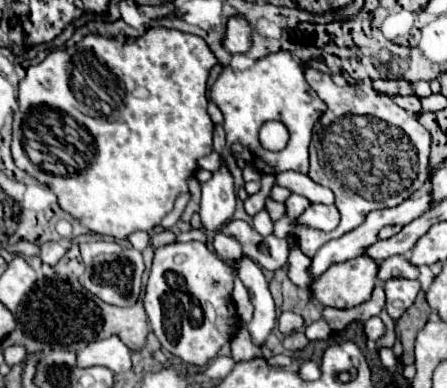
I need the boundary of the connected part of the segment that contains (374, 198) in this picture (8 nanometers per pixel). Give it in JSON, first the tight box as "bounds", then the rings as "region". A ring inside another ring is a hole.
{"bounds":[275,67,431,257],"region":[[[305,67],[305,79],[321,99],[331,101],[331,109],[327,109],[327,115],[323,115],[315,127],[309,177],[319,185],[335,187],[335,207],[341,215],[341,223],[331,233],[297,225],[295,219],[307,209],[309,201],[293,193],[285,201],[285,217],[275,223],[275,235],[287,237],[291,231],[297,231],[299,249],[307,257],[313,257],[329,239],[337,239],[359,227],[371,211],[399,205],[427,181],[431,137],[415,115],[397,107],[391,97],[373,91],[369,83],[337,87],[329,73],[321,73],[313,67]]]}

